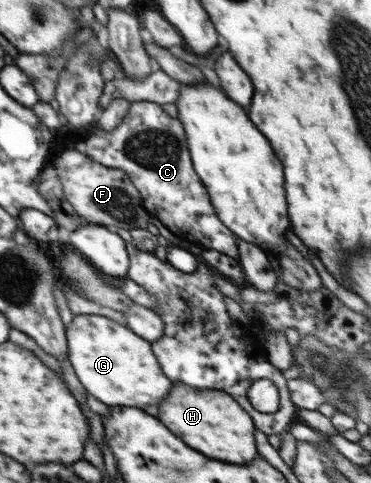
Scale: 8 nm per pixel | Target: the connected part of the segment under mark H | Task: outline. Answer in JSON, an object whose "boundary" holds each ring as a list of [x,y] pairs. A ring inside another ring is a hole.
{"boundary":[[[177,382],[171,388],[171,394],[163,400],[163,404],[159,404],[159,420],[179,438],[183,438],[183,442],[187,442],[187,446],[199,450],[201,454],[209,456],[212,459],[219,459],[236,465],[248,466],[250,460],[258,456],[255,437],[253,433],[256,430],[254,421],[247,414],[246,410],[224,390],[205,389],[197,390],[191,386],[183,386],[183,383]]]}

